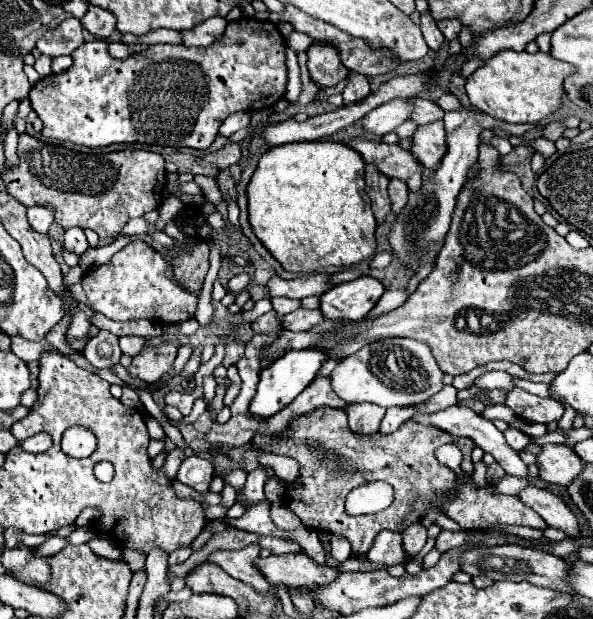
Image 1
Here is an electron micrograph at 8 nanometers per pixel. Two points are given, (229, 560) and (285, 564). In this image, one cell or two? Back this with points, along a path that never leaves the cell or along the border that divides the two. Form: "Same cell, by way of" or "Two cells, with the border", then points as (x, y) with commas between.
Two cells, with the border (260, 556), (253, 560), (253, 568), (265, 578), (265, 582), (271, 583), (273, 586)

